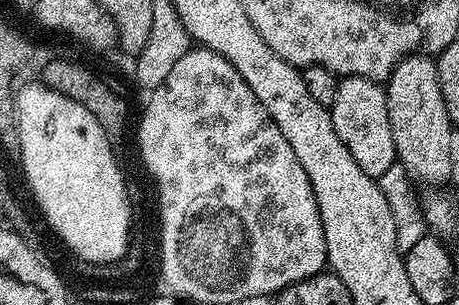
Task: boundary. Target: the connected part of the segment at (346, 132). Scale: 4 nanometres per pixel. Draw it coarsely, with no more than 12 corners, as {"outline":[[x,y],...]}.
{"outline":[[342,77],[329,111],[353,162],[397,163],[382,83]]}

